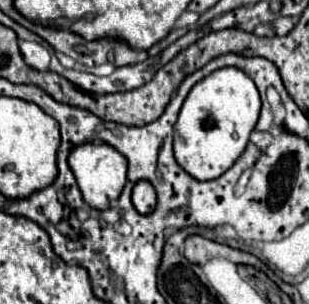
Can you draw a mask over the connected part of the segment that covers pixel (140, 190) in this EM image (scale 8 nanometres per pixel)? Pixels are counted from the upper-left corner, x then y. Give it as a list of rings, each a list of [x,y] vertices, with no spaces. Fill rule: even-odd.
[[[139,180],[133,188],[133,204],[139,214],[149,214],[155,208],[155,188],[149,180]]]

